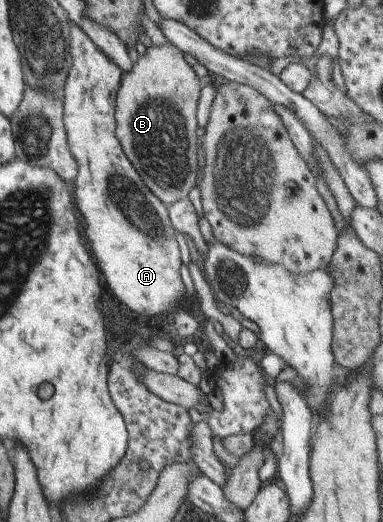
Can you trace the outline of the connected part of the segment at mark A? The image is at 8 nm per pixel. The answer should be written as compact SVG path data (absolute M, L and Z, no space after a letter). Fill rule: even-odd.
M68 20L69 42L67 52L71 57L61 97L63 99L63 126L67 144L74 156L77 172L71 186L76 213L84 221L84 235L90 243L90 251L102 273L106 287L122 301L138 318L158 322L160 317L175 313L185 287L179 276L180 254L174 240L175 229L171 226L166 206L144 185L124 155L115 136L115 93L123 71L113 64L86 37L74 22Z

